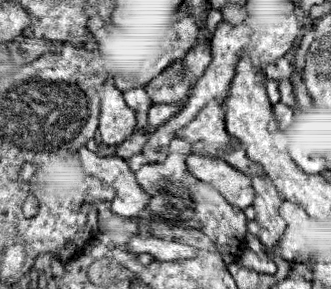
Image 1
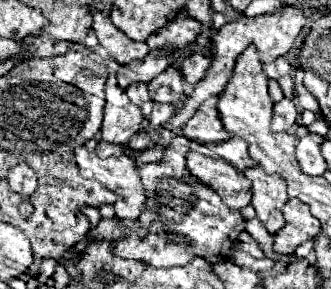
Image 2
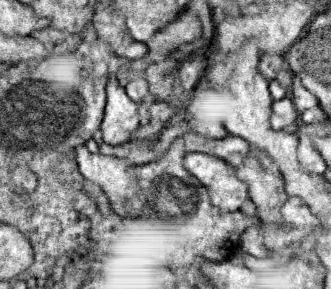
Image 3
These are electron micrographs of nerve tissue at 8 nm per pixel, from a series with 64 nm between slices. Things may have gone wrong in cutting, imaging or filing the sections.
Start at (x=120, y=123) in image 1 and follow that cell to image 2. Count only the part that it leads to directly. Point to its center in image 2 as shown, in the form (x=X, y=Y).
(x=122, y=121)

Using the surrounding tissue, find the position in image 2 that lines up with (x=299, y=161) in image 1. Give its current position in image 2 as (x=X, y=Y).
(x=304, y=163)

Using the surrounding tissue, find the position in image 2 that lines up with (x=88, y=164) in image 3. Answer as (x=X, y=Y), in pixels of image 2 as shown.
(x=88, y=164)

